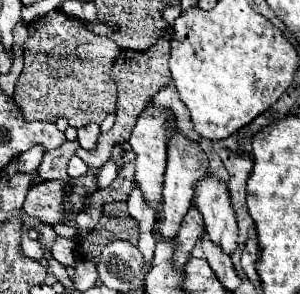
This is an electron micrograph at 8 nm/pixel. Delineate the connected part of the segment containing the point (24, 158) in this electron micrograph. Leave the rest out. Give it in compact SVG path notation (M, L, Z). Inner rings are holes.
M38 144L38 146L32 146L30 150L26 150L24 154L20 154L20 158L18 158L18 170L20 172L32 172L32 170L36 170L40 166L42 158L44 158L44 152L46 152L44 146Z

